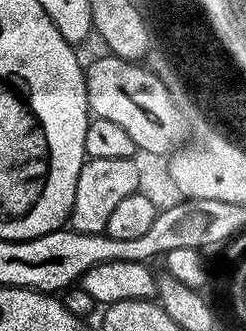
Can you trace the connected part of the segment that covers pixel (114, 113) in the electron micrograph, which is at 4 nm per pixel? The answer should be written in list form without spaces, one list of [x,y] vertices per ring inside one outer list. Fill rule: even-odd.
[[[112,54],[104,55],[91,64],[89,62],[85,68],[88,111],[96,118],[115,121],[120,125],[132,137],[140,153],[145,152],[163,158],[171,154],[182,142],[188,141],[191,136],[189,122],[162,78],[130,59]]]

